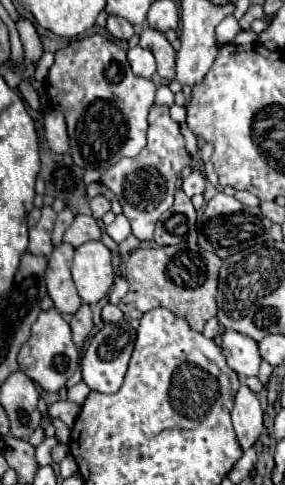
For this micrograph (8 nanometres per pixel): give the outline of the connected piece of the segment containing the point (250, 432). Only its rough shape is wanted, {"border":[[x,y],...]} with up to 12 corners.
{"border":[[247,385],[235,395],[231,421],[243,449],[263,431],[263,409]]}

